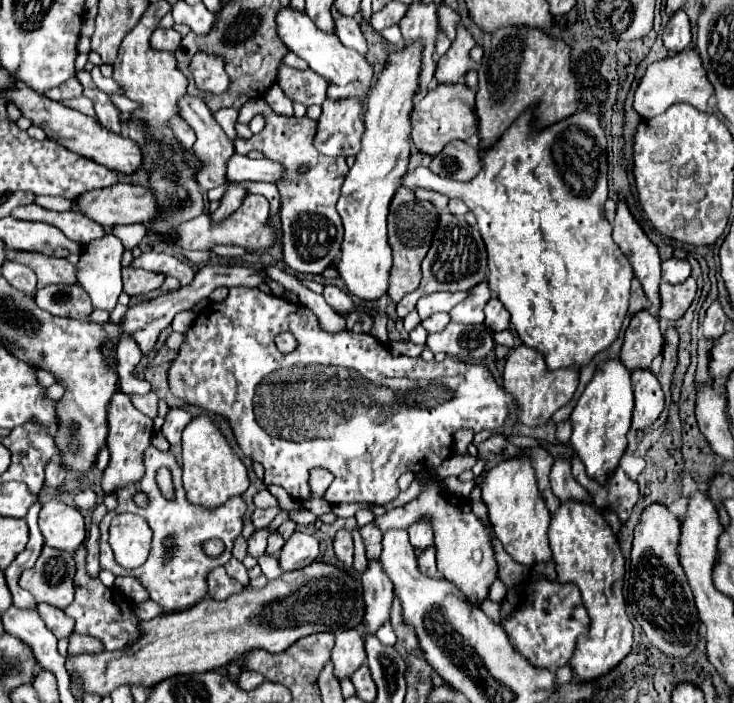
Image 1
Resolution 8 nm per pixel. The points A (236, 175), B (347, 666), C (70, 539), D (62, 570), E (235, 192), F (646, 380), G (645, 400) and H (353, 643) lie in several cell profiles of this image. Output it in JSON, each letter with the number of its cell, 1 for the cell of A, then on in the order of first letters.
{"A":1,"B":2,"C":3,"D":4,"E":5,"F":6,"G":6,"H":2}

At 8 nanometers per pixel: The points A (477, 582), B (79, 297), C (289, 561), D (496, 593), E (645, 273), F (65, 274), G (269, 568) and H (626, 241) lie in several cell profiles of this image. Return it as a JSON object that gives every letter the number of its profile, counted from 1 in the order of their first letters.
{"A":1,"B":2,"C":3,"D":4,"E":5,"F":6,"G":7,"H":5}

